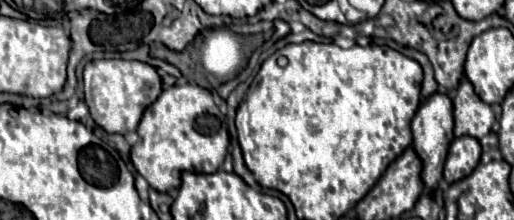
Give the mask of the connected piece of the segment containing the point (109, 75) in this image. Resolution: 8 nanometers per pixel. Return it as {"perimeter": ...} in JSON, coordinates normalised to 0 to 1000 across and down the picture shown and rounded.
{"perimeter":[[[193,268],[167,291],[161,323],[163,464],[183,555],[210,609],[245,609],[268,582],[280,500],[311,436],[315,364],[304,318],[267,273]]]}

